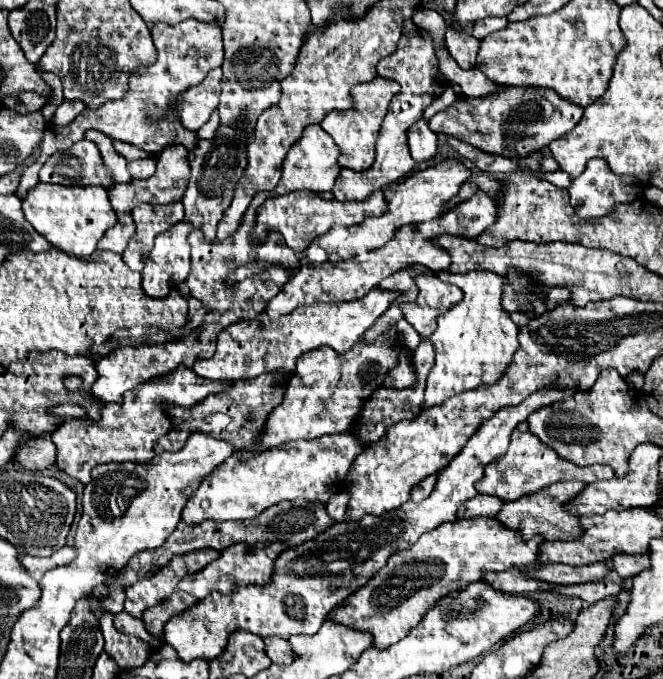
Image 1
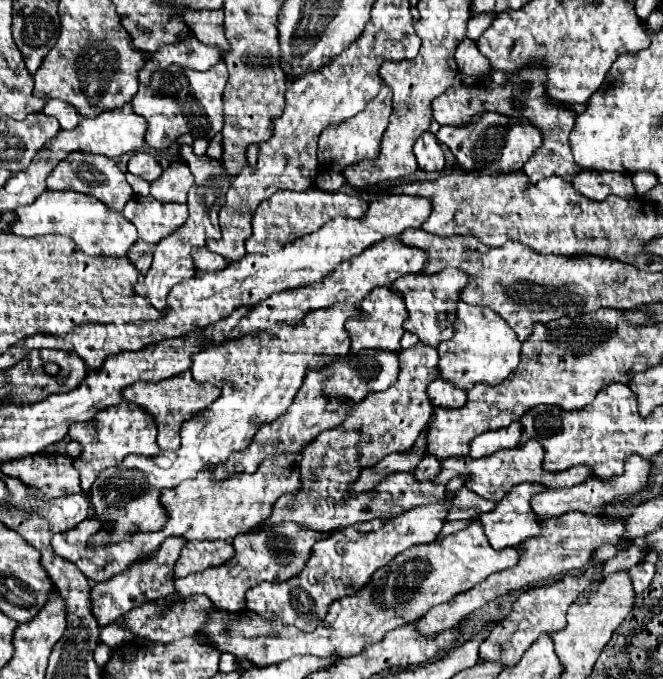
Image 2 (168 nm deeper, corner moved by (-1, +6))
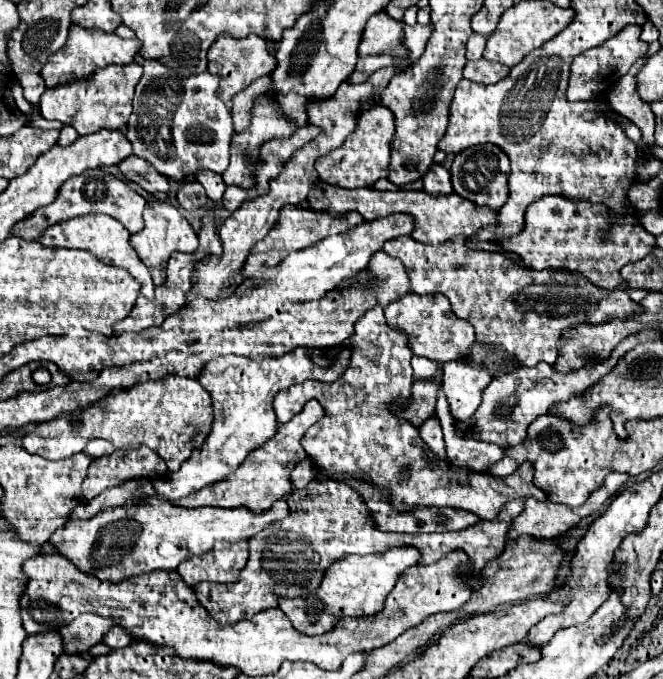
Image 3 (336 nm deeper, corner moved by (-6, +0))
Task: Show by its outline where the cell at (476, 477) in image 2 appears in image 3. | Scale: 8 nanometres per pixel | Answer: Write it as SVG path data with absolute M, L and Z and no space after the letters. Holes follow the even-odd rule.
M375 306L359 322L355 322L355 334L347 340L351 348L351 368L335 382L307 380L299 386L291 386L275 396L275 414L279 424L289 422L307 400L315 398L325 408L325 416L313 424L303 436L303 448L309 458L325 468L327 472L363 474L365 480L391 492L391 502L397 510L411 506L453 506L475 512L481 520L491 520L499 514L505 502L513 498L537 498L547 500L549 494L533 484L533 466L523 462L513 478L495 478L493 474L471 472L455 468L449 462L435 460L433 452L419 438L409 422L399 420L385 404L411 400L411 350L407 350L407 334L403 330L391 330L385 322L381 306ZM421 460L429 462L431 468L417 468ZM403 468L411 468L411 476L403 476ZM517 480L517 482L515 482Z

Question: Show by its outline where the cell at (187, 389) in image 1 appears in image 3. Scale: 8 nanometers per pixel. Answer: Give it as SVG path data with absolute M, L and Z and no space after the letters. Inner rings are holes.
M139 446L123 452L115 450L107 458L95 458L91 462L87 478L83 480L83 498L87 502L111 486L119 486L133 478L149 476L151 472L167 472L165 462L151 448Z

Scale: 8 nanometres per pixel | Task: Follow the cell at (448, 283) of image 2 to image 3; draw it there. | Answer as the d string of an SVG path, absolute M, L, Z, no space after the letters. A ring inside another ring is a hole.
M405 294L385 308L385 318L389 326L399 326L409 334L409 348L415 356L423 356L441 364L463 358L475 342L475 332L471 326L467 326L467 322L453 314L449 298L443 298L443 294Z

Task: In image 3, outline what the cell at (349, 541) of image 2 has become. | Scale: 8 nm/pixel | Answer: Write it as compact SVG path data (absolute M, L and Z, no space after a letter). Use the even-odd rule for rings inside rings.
M395 546L383 554L369 554L369 556L355 556L349 554L339 562L333 562L323 576L321 586L315 594L299 596L299 598L279 598L279 608L287 614L293 622L295 630L307 636L317 636L335 626L339 618L345 616L369 616L383 608L385 596L393 590L399 574L407 568L417 564L421 558L421 550L415 546Z

